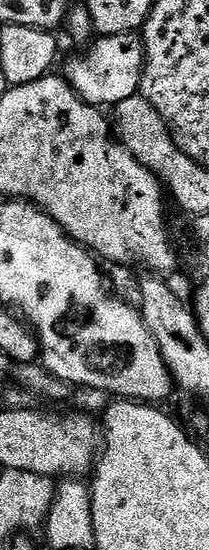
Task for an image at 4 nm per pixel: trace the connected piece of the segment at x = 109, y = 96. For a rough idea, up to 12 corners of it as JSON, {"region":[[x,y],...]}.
{"region":[[137,32],[102,35],[63,71],[82,100],[140,93]]}

